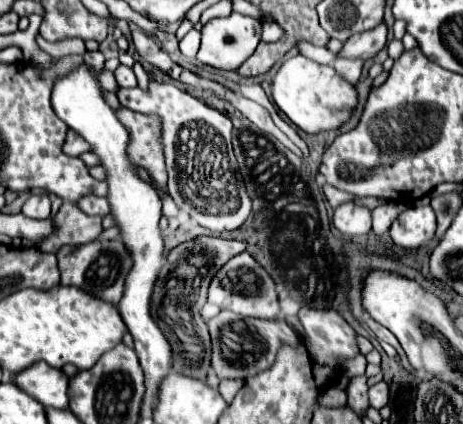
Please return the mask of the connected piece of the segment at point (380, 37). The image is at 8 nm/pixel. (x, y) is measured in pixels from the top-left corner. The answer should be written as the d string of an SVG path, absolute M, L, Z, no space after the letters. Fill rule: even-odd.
M380 21L374 29L368 29L368 31L362 31L362 33L356 33L352 35L338 57L350 57L350 59L356 59L356 57L362 57L362 59L372 59L384 45L386 45L386 35L388 35L388 27L384 21Z

